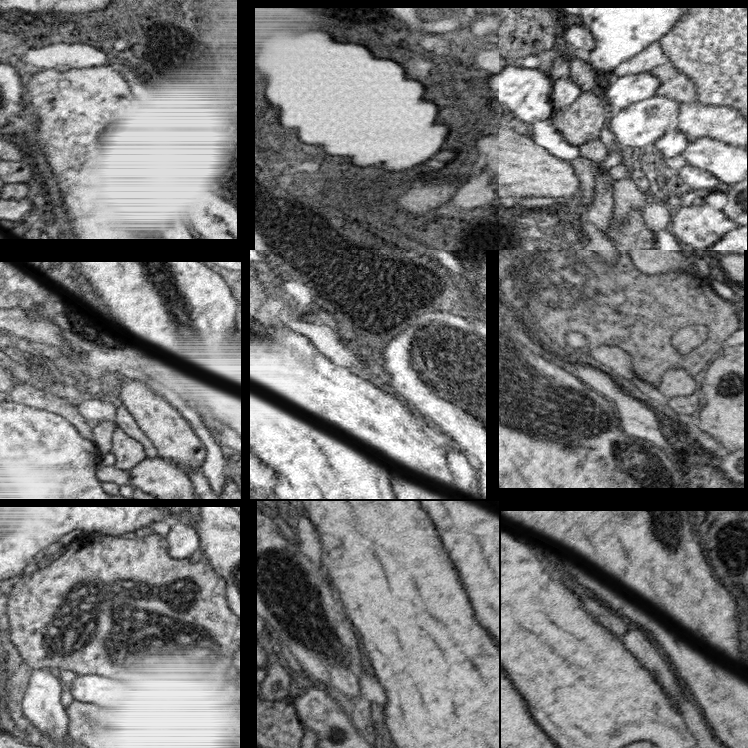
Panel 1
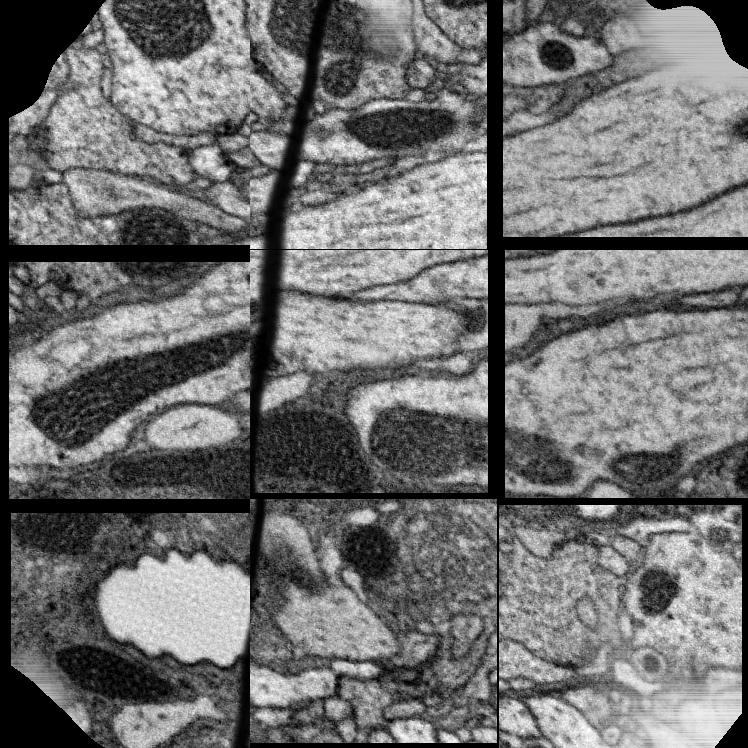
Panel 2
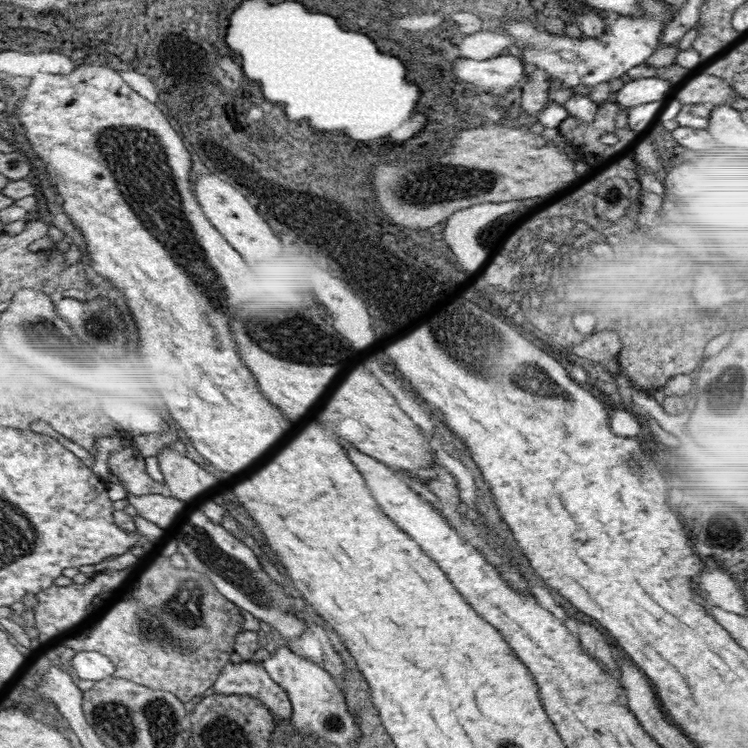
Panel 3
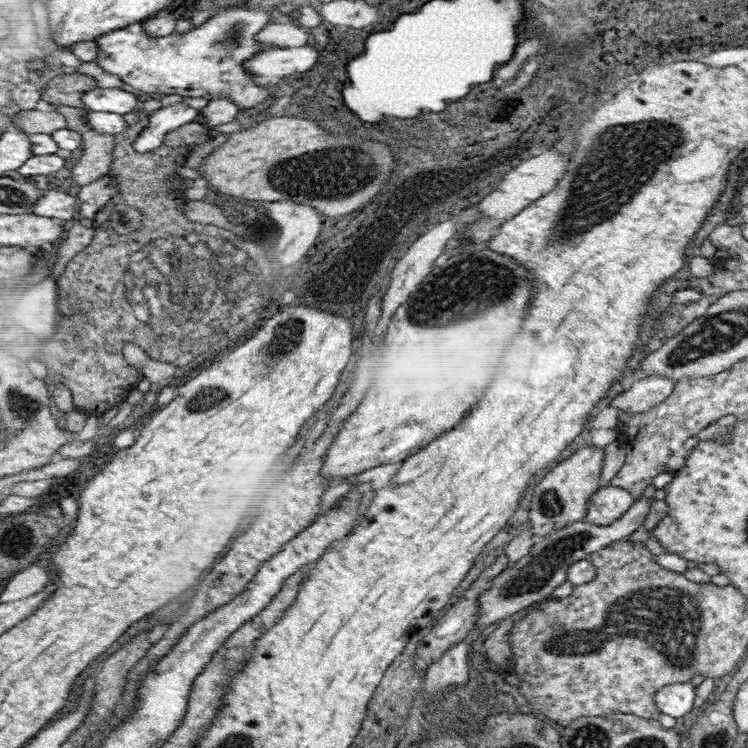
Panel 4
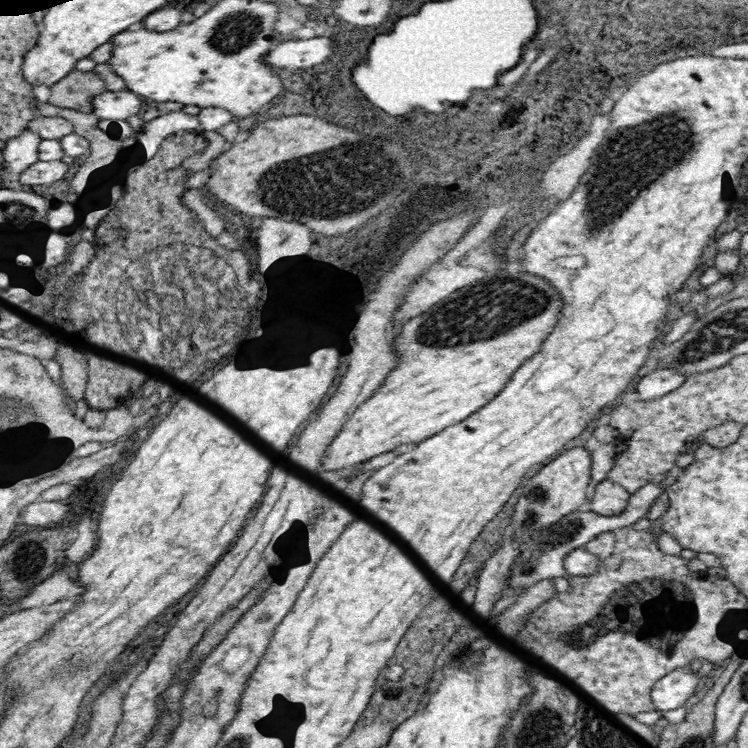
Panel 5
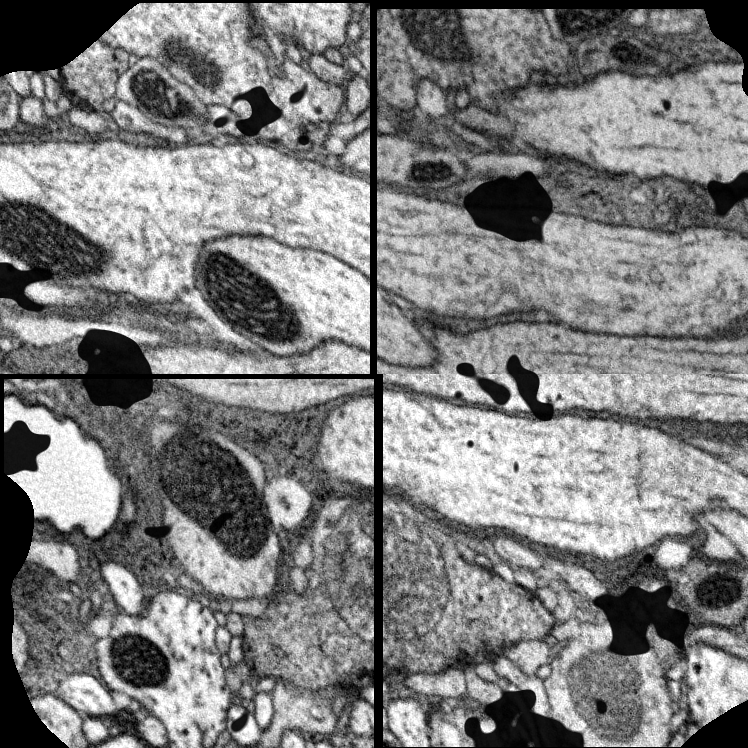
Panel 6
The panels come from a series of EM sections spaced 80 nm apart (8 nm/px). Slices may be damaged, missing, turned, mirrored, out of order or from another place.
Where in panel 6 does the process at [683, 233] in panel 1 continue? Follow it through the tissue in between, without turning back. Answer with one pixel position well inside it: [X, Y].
[363, 719]

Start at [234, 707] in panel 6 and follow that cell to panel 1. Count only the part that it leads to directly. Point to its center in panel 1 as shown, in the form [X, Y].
[626, 90]

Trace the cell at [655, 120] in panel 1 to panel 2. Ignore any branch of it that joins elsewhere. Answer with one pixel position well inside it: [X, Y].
[414, 736]

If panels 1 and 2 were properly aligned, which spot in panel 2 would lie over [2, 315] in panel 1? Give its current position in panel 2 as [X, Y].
[71, 182]

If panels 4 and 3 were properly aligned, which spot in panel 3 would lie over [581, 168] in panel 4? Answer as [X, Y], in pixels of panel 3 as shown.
[169, 179]

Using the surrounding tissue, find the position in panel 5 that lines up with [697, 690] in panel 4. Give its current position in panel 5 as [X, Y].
[683, 688]

